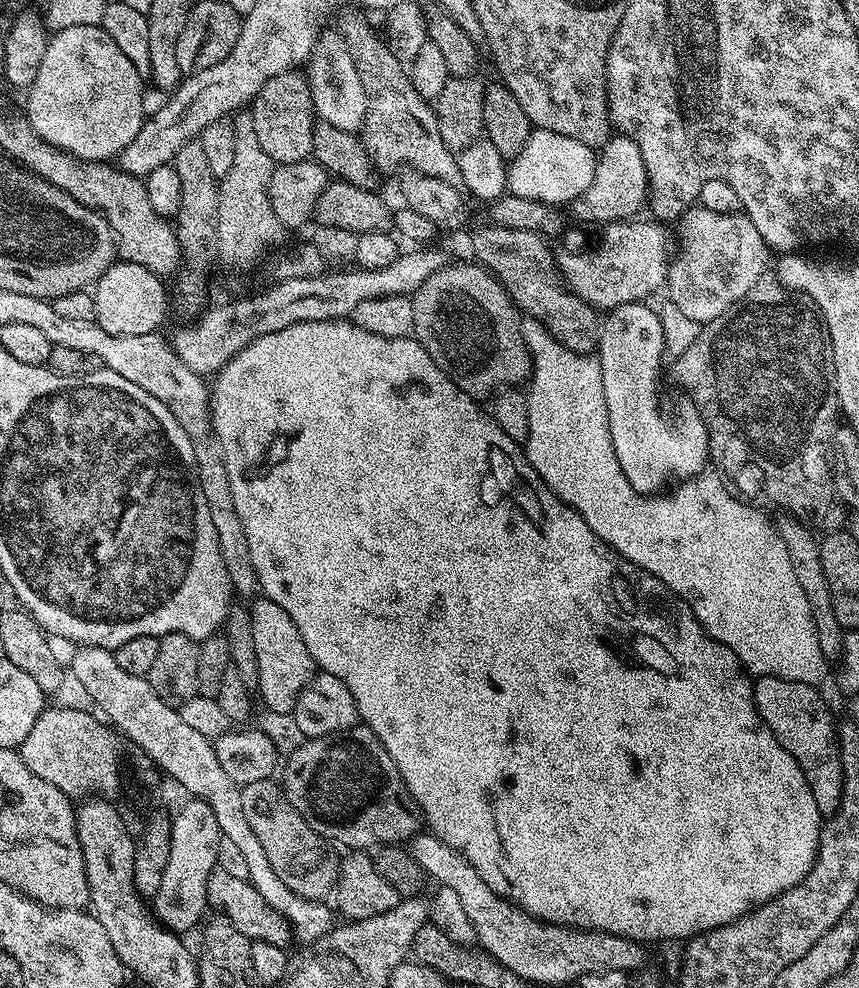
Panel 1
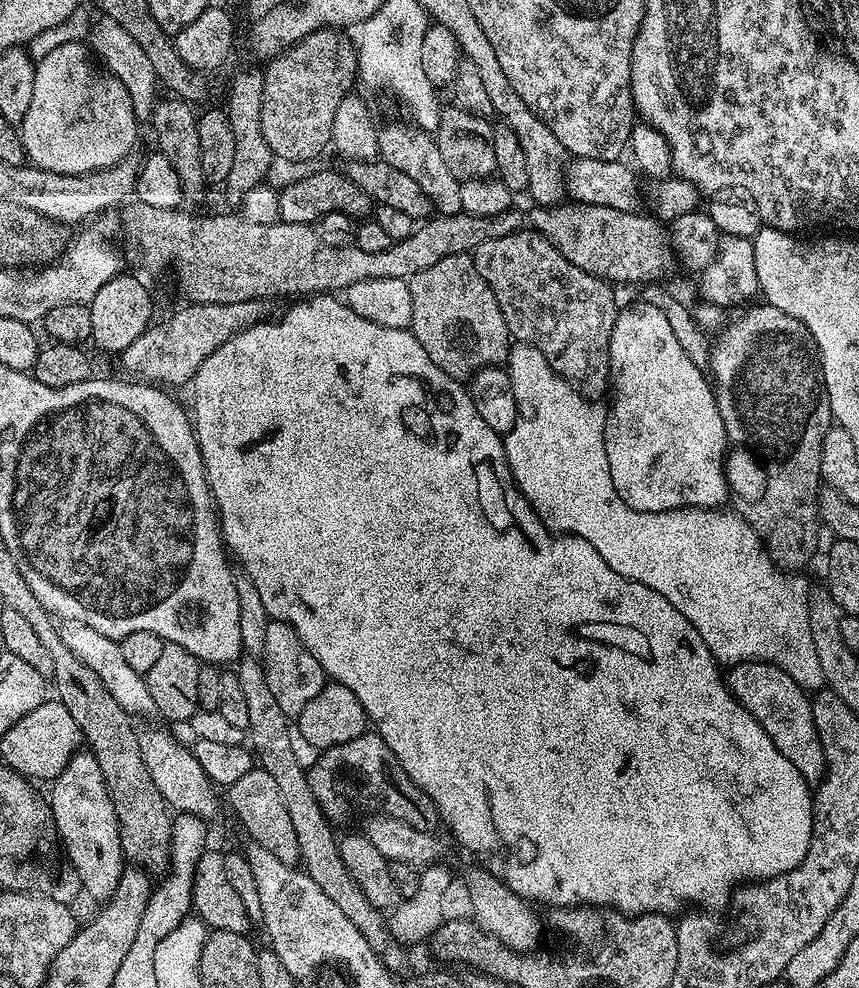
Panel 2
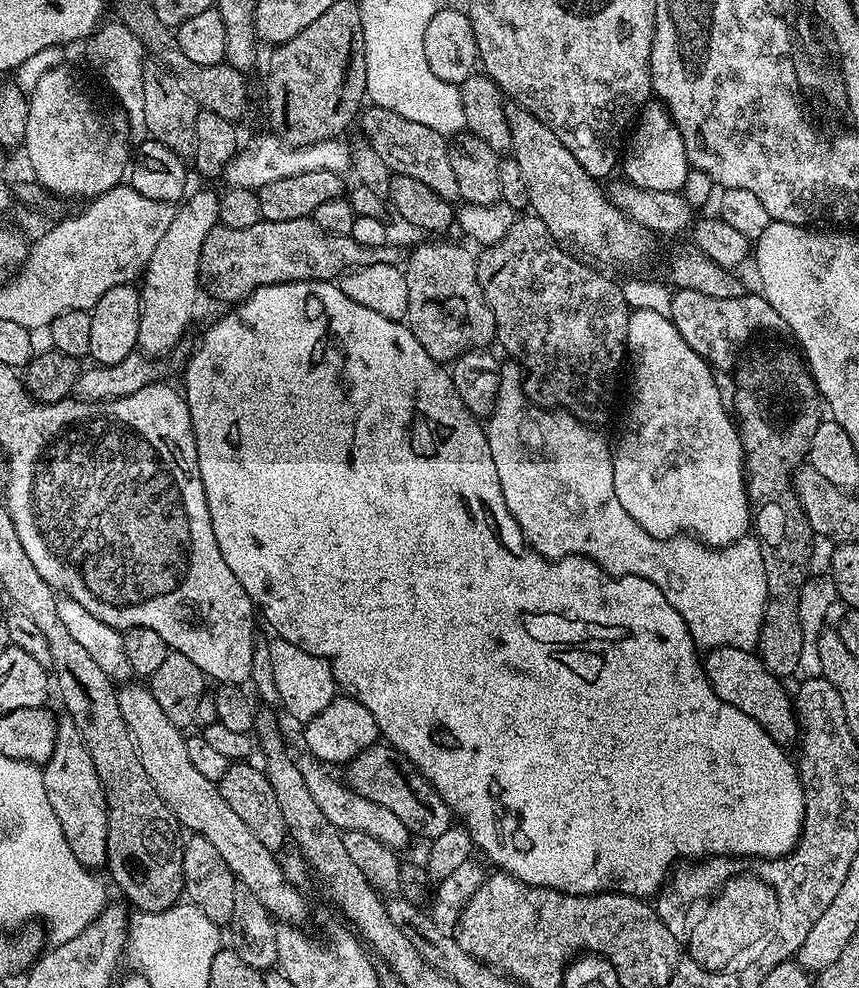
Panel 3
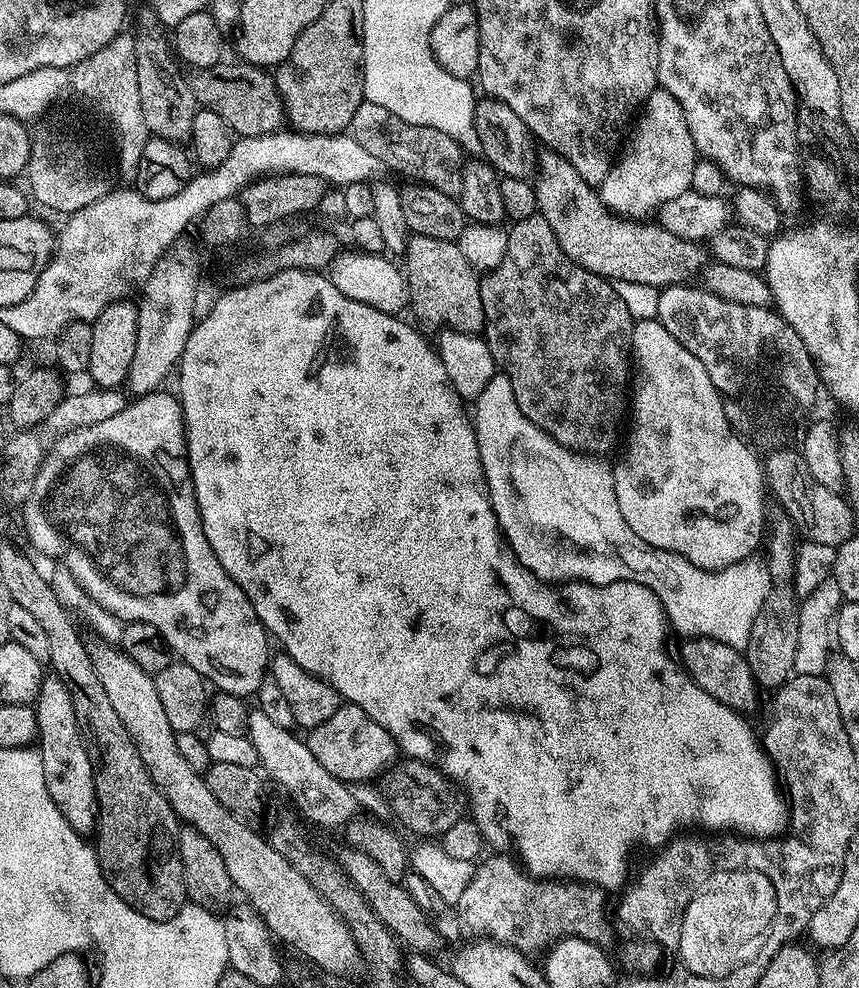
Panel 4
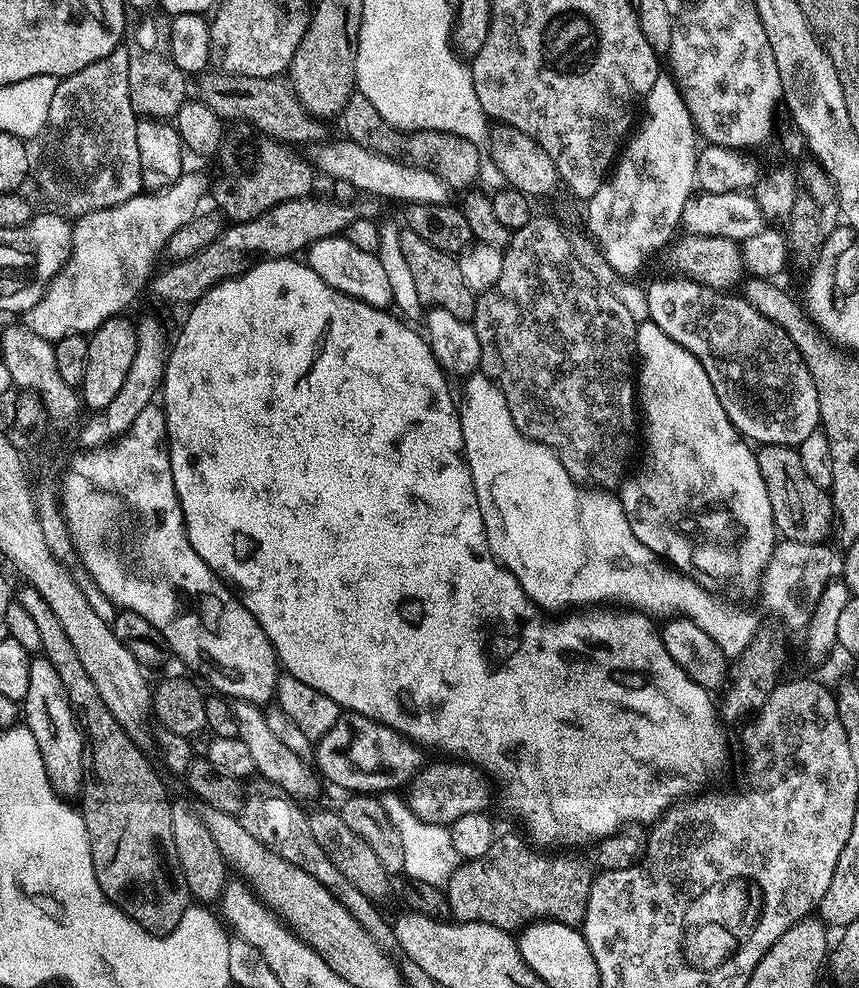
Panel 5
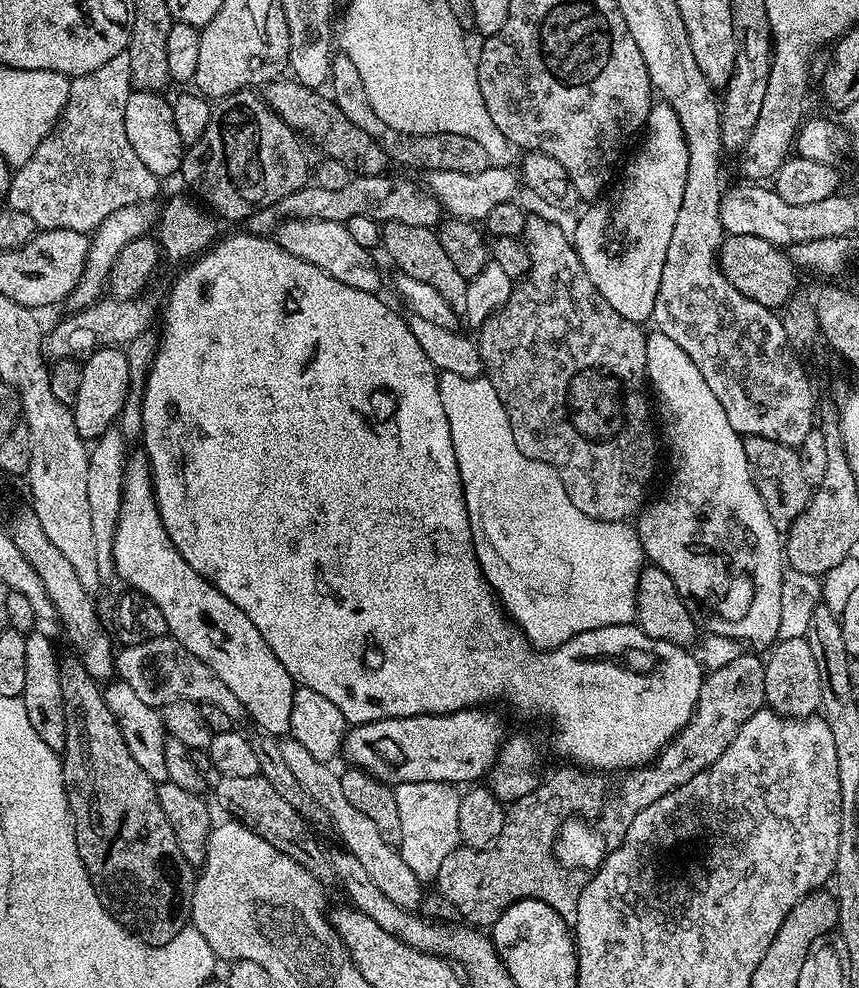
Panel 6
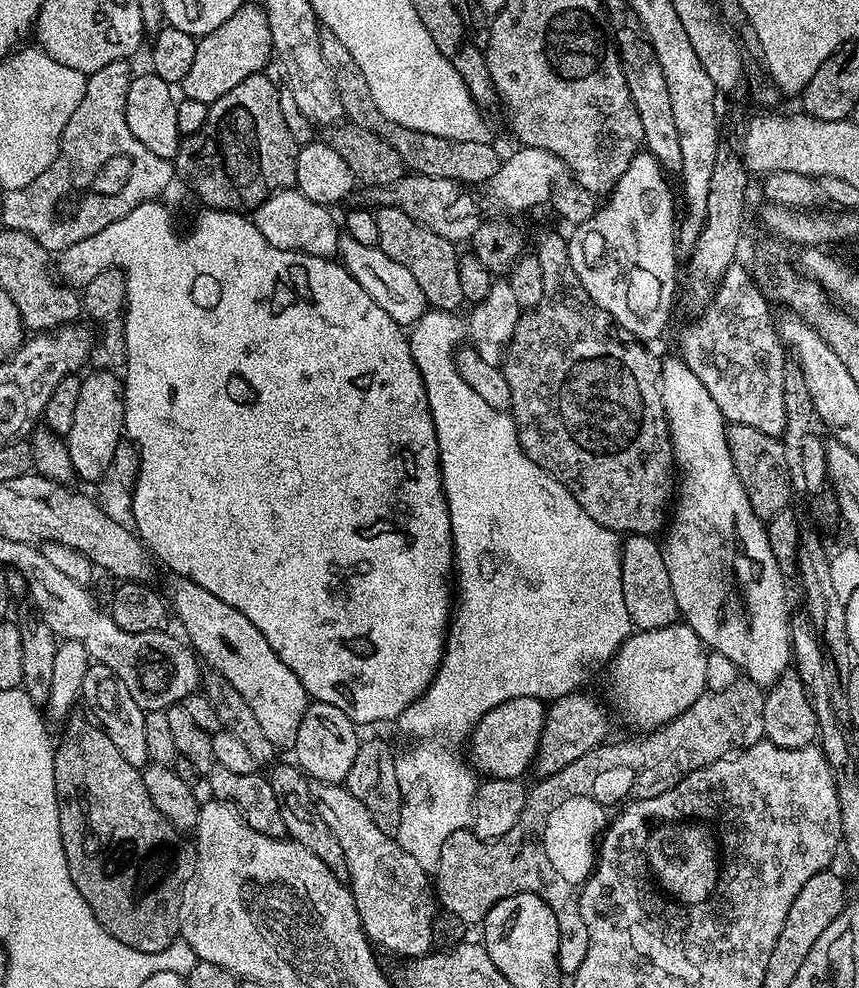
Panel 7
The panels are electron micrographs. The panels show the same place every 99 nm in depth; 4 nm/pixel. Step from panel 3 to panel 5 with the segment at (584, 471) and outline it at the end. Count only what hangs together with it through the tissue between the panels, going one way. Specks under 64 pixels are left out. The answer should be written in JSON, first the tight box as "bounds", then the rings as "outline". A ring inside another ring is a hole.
{"bounds":[458,370,758,657],"outline":[[[477,370],[463,384],[464,404],[462,400],[458,411],[464,461],[474,478],[474,490],[478,494],[488,545],[492,557],[503,568],[509,568],[537,608],[551,613],[559,608],[580,610],[583,604],[594,604],[590,606],[627,606],[645,614],[670,611],[670,614],[679,614],[706,630],[725,657],[741,656],[752,645],[758,634],[754,613],[723,608],[704,590],[703,583],[669,566],[661,557],[642,546],[634,530],[630,530],[628,516],[615,495],[606,490],[585,490],[577,486],[570,474],[566,474],[566,466],[562,466],[555,452],[527,440],[521,434],[518,426],[514,426],[514,418],[510,418],[506,398],[491,378]]]}

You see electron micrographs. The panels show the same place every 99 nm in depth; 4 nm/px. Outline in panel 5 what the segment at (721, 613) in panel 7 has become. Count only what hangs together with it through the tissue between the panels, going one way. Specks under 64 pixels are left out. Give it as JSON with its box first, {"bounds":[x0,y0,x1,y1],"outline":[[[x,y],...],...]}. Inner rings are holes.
{"bounds":[618,318,778,584],"outline":[[[644,318],[637,323],[636,354],[639,360],[638,404],[642,409],[643,423],[644,420],[648,423],[648,457],[645,458],[644,465],[636,473],[633,471],[618,489],[618,499],[628,516],[630,530],[634,530],[638,542],[642,542],[642,546],[646,546],[655,556],[663,558],[671,567],[693,578],[703,578],[705,581],[717,580],[720,584],[752,584],[754,582],[756,584],[763,577],[767,563],[770,562],[772,551],[778,543],[778,533],[774,514],[770,510],[770,494],[766,494],[766,482],[762,482],[762,470],[758,470],[753,445],[737,432],[736,427],[730,422],[726,410],[722,410],[722,402],[718,398],[718,394],[714,394],[714,386],[710,382],[706,370],[702,370],[702,362],[698,362],[698,358],[694,358],[694,354],[690,354],[690,350],[678,346],[678,342],[674,342],[674,338],[670,338],[664,333],[653,320]],[[672,516],[700,516],[700,528],[698,525],[684,520],[680,524],[680,536],[672,536],[672,527],[676,524],[676,520]]]}

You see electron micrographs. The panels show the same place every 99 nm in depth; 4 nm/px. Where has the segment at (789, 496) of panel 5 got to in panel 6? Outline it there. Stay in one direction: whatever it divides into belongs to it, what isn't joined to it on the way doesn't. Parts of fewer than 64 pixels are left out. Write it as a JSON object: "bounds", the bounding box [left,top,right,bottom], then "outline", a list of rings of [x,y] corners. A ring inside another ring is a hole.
{"bounds":[743,436,814,530],"outline":[[[746,436],[743,437],[743,442],[746,462],[750,466],[754,486],[758,486],[758,494],[762,494],[766,514],[770,514],[770,522],[774,522],[776,528],[786,530],[802,514],[802,510],[806,510],[814,491],[813,485],[809,484],[802,470],[800,453],[796,448],[761,436]]]}

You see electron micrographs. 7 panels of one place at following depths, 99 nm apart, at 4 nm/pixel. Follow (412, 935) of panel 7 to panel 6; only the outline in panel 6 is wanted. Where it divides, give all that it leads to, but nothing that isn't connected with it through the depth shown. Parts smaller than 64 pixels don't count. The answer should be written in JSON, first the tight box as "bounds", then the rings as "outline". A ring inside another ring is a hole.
{"bounds":[280,739,422,910],"outline":[[[281,739],[280,749],[282,750],[282,759],[286,762],[290,774],[294,774],[294,779],[302,785],[302,790],[306,790],[306,794],[310,794],[310,798],[314,798],[314,802],[318,802],[327,823],[329,825],[332,823],[333,830],[340,835],[339,843],[350,854],[354,854],[354,858],[358,858],[358,862],[362,862],[362,866],[365,868],[366,874],[370,874],[374,886],[378,886],[378,890],[382,890],[382,894],[386,894],[386,898],[390,898],[390,902],[409,910],[419,909],[422,899],[421,880],[414,874],[414,870],[410,870],[410,866],[406,866],[406,862],[402,862],[399,847],[388,844],[382,838],[382,834],[378,834],[374,822],[370,822],[370,818],[366,818],[366,814],[362,814],[362,810],[354,810],[353,804],[346,799],[342,790],[340,772],[332,769],[331,763],[314,758],[314,754],[310,754],[310,750],[306,750],[306,746],[302,746],[302,742],[297,740]]]}

